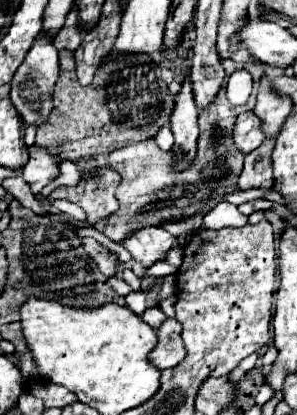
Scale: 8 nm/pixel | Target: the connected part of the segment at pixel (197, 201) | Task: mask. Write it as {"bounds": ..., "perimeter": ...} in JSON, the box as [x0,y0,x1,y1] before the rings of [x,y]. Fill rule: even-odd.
{"bounds":[96,89,256,243],"perimeter":[[[256,89],[244,107],[232,107],[226,101],[226,97],[222,97],[220,93],[218,101],[202,111],[196,163],[186,171],[174,171],[172,169],[176,165],[174,153],[160,151],[154,139],[112,151],[108,155],[110,165],[122,167],[122,183],[116,191],[120,209],[116,211],[114,217],[122,217],[122,219],[112,219],[112,217],[100,219],[96,221],[96,229],[104,233],[108,239],[112,239],[114,243],[122,243],[126,235],[130,235],[130,231],[134,229],[138,231],[150,225],[166,225],[198,213],[206,215],[224,199],[226,193],[238,191],[236,181],[238,181],[238,175],[242,173],[244,159],[238,157],[238,153],[234,153],[232,129],[234,129],[238,111],[252,109],[252,105],[256,103],[254,95],[256,95]]]}

